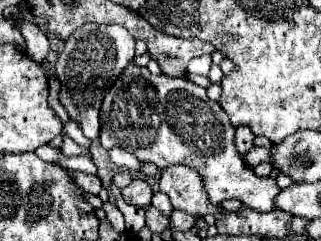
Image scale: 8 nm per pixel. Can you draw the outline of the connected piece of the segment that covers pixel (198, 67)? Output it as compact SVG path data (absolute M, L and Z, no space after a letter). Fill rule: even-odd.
M210 56L192 58L192 62L188 64L188 72L190 72L190 74L202 74L202 76L206 76L208 70L210 70L210 64L212 64Z

